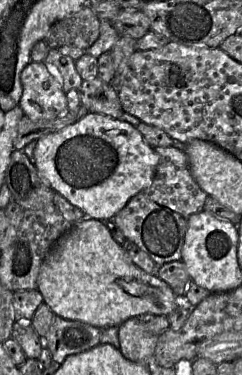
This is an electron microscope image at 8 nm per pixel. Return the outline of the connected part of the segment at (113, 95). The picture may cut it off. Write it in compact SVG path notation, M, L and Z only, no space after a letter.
M100 78L83 80L78 90L83 108L92 113L100 113L119 119L125 112L122 109L117 87Z

